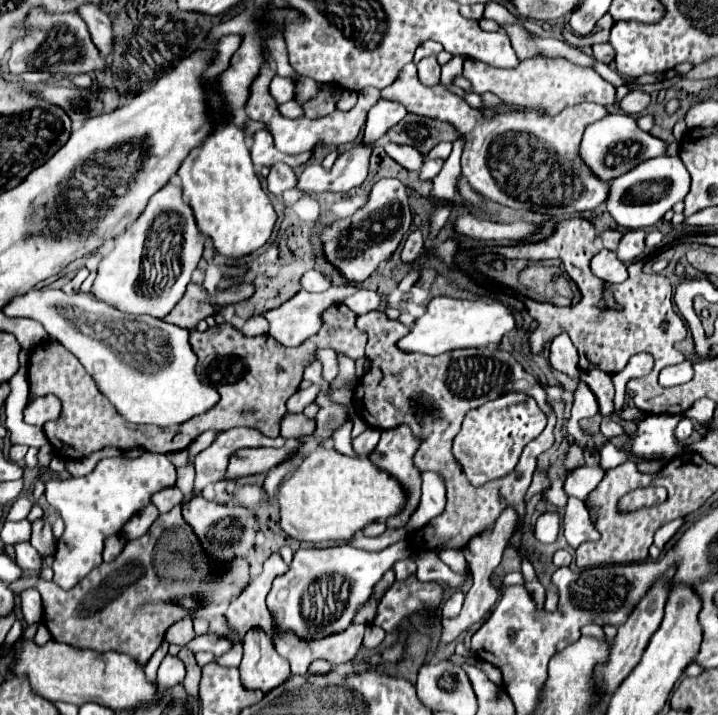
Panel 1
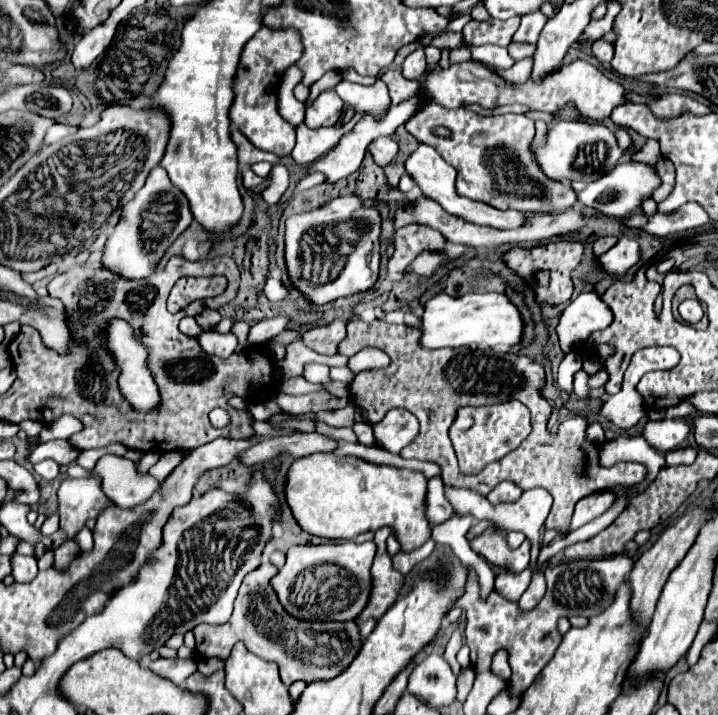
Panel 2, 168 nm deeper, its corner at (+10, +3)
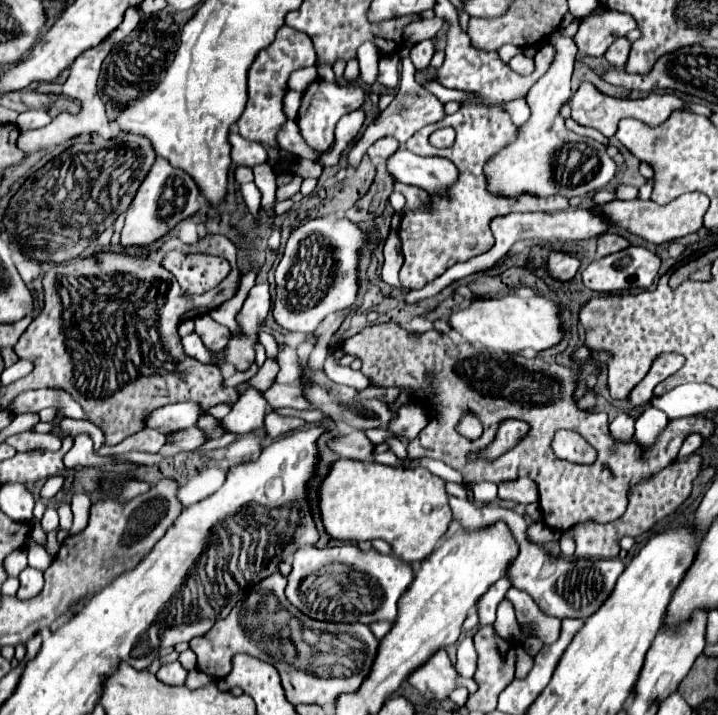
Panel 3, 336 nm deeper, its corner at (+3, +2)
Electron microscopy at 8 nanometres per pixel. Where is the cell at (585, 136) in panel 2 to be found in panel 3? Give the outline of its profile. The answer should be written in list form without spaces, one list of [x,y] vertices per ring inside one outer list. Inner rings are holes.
[[[555,31],[549,37],[549,43],[557,49],[557,53],[549,71],[531,87],[525,97],[531,109],[529,121],[517,129],[515,141],[505,145],[495,157],[485,163],[487,189],[493,195],[507,199],[515,199],[521,193],[533,197],[583,197],[597,193],[615,177],[617,165],[607,155],[607,147],[569,131],[565,127],[565,119],[559,113],[559,103],[567,103],[567,99],[571,97],[571,73],[577,45],[571,37],[563,37],[561,31]]]

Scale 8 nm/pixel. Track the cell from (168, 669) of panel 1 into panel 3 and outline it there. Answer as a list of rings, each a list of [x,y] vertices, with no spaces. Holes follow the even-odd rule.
[[[175,661],[175,663],[169,663],[169,665],[163,665],[155,677],[165,683],[165,685],[183,685],[185,679],[187,679],[187,671]]]

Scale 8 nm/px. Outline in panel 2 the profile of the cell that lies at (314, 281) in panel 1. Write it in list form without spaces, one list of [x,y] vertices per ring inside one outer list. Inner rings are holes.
[[[268,278],[264,284],[264,294],[268,296],[268,300],[282,300],[284,296],[288,296],[288,286],[284,286],[284,282],[280,278]]]

